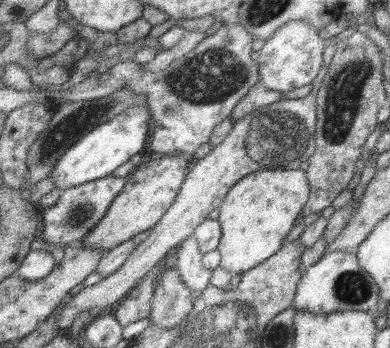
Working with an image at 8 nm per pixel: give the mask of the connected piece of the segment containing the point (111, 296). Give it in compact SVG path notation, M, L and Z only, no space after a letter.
M321 65L306 96L297 99L282 97L276 102L255 109L237 120L221 143L213 146L203 158L192 161L173 206L161 221L152 227L148 237L137 245L127 262L113 275L83 288L76 296L67 299L67 305L59 314L59 327L62 332L69 329L75 323L77 315L81 315L83 311L100 307L106 312L115 303L123 301L142 282L143 277L153 271L155 265L159 265L161 259L175 256L179 243L194 233L194 229L207 219L212 209L222 205L222 200L239 179L259 170L297 169L307 162L314 152L313 137L317 117L315 98L325 75L326 67Z

